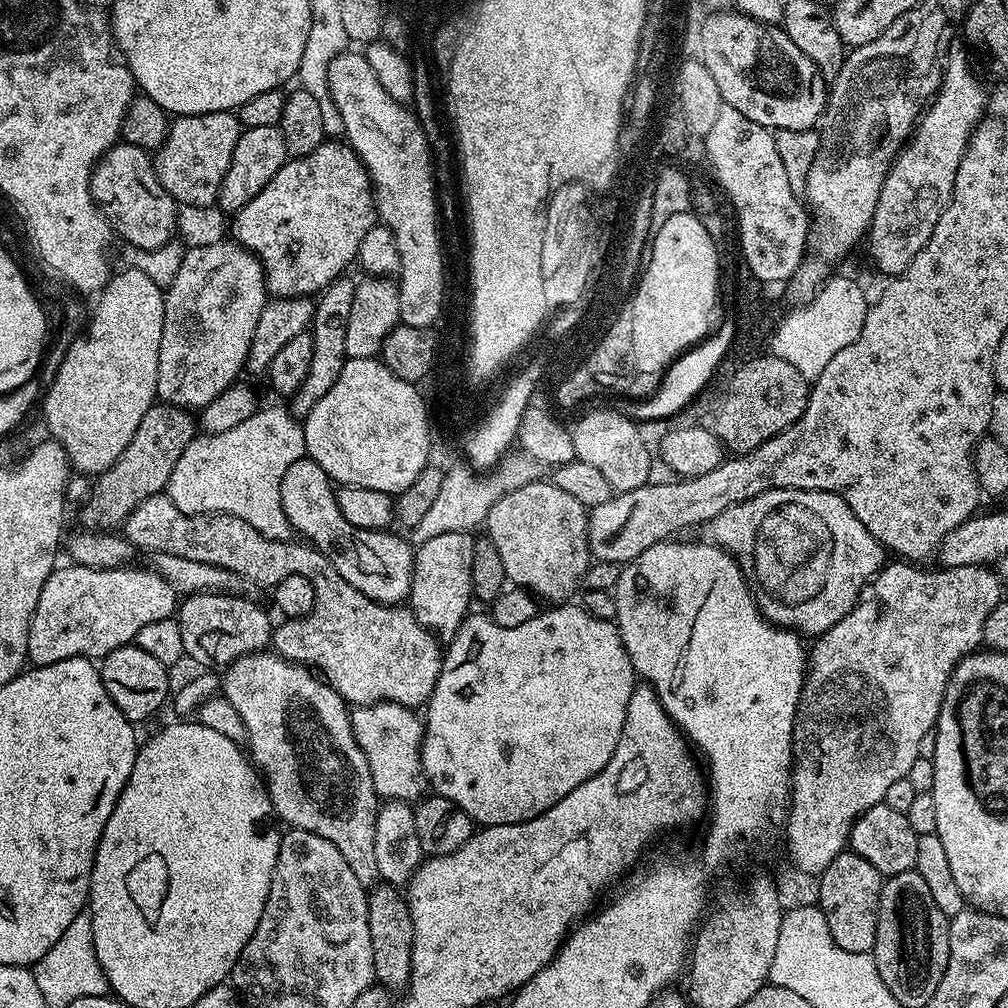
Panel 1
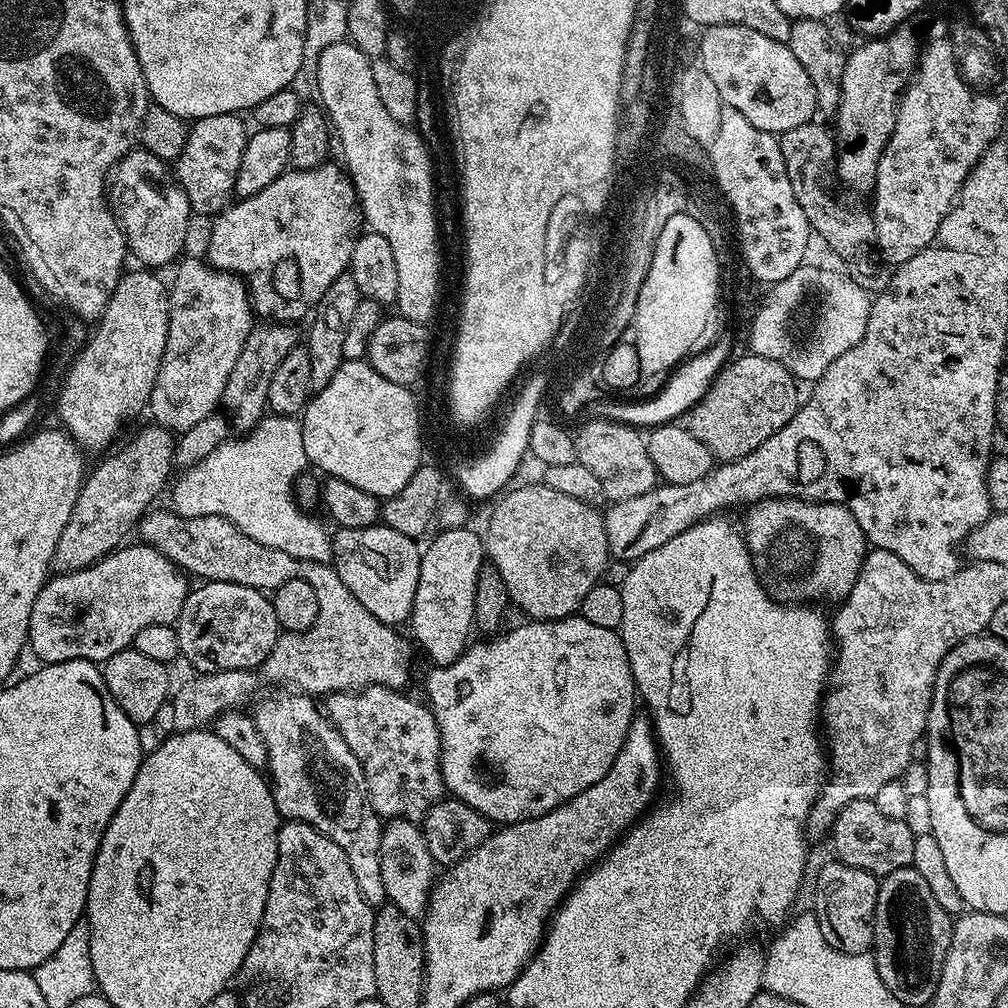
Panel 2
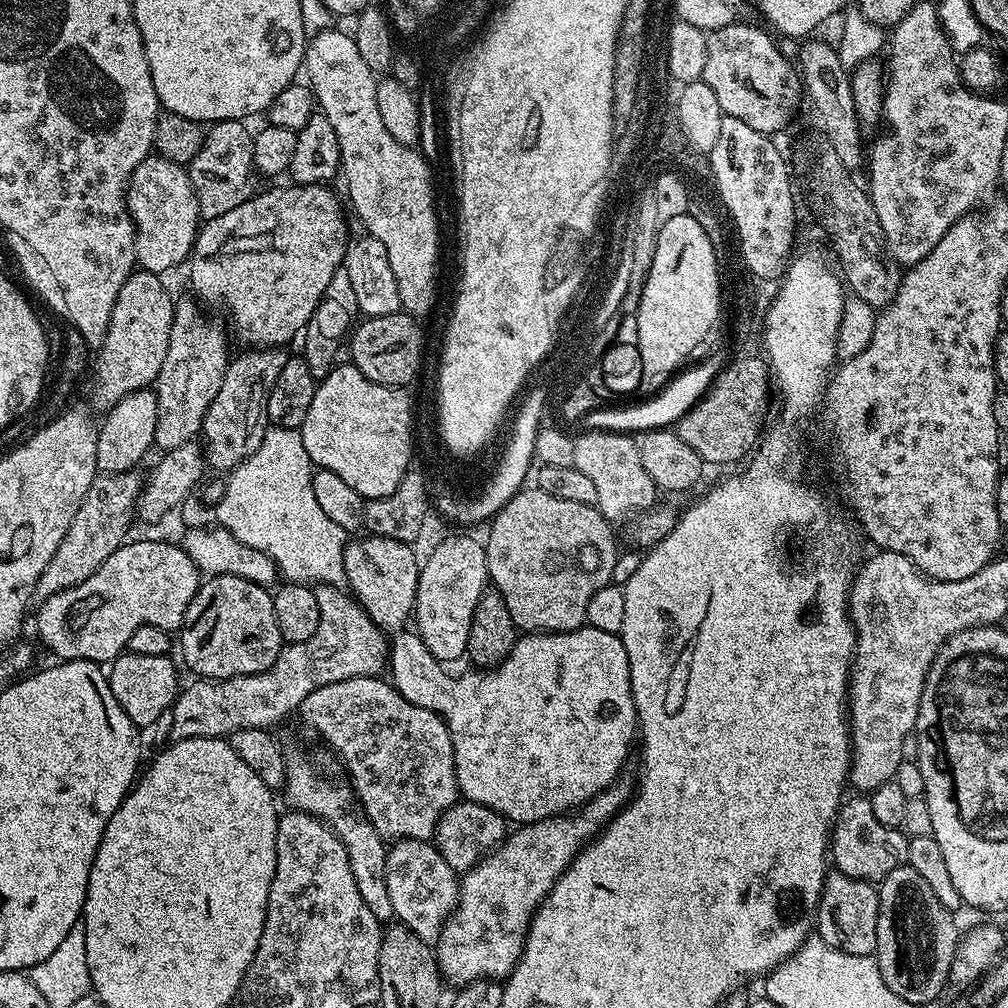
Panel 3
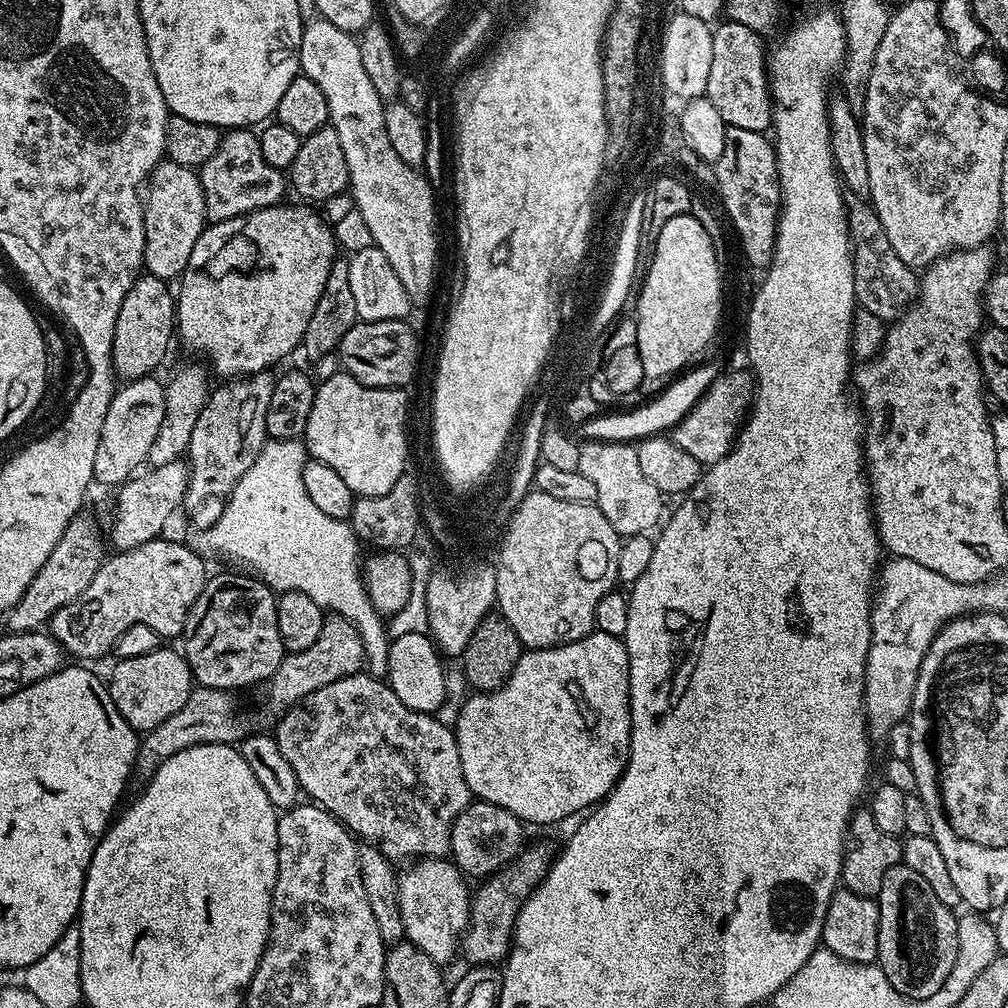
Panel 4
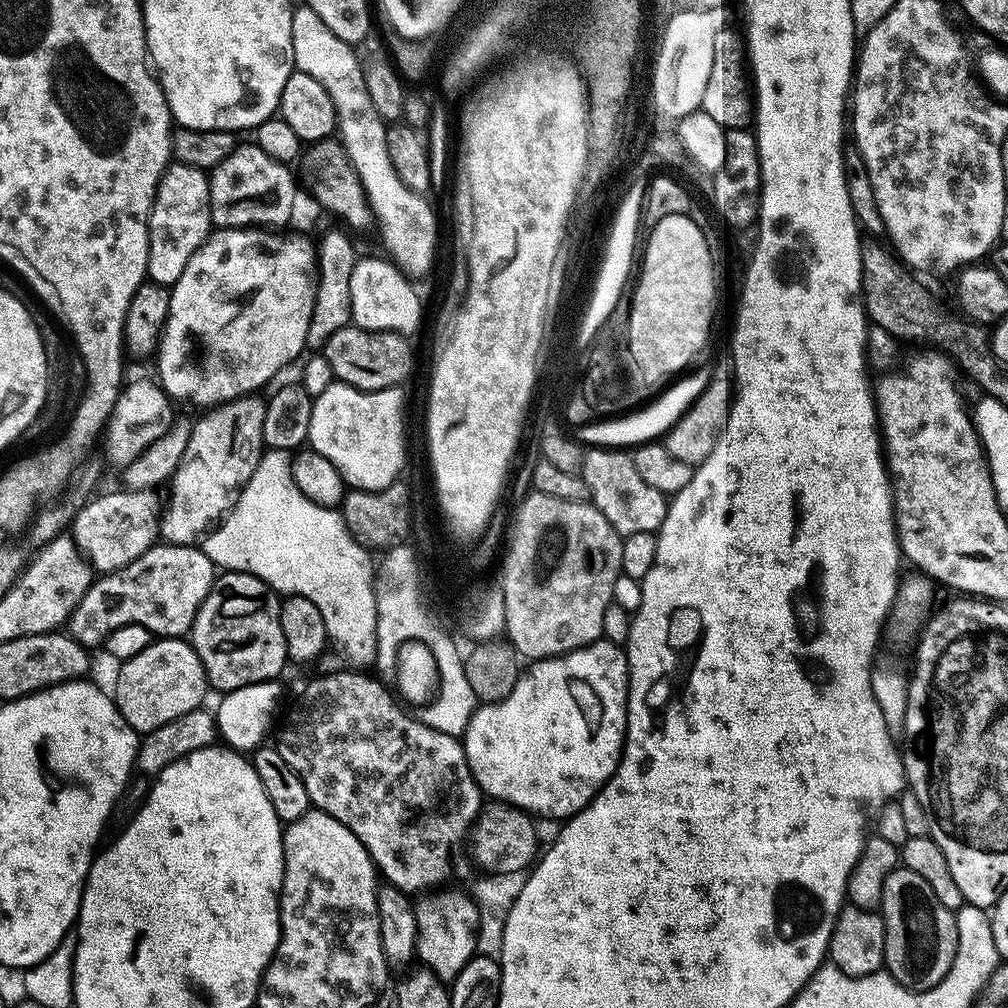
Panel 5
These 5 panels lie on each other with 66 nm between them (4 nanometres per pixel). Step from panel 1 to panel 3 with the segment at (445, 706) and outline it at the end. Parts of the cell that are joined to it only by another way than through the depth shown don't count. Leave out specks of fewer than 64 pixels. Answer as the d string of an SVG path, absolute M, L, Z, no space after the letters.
M597 626L576 628L572 632L534 632L519 637L516 645L500 664L487 670L471 670L460 677L451 676L445 665L426 650L426 642L422 642L419 634L412 630L404 630L393 635L390 640L390 683L398 689L402 698L414 702L414 706L422 706L426 710L436 713L448 726L450 742L454 746L454 770L456 781L460 787L460 796L472 800L487 808L492 808L505 821L513 825L533 824L539 820L549 820L552 816L562 816L579 809L593 800L599 792L604 792L616 783L621 775L620 767L628 760L628 751L633 751L634 741L638 736L636 723L636 707L630 686L630 662L626 658L626 646L615 631L607 632L607 627Z

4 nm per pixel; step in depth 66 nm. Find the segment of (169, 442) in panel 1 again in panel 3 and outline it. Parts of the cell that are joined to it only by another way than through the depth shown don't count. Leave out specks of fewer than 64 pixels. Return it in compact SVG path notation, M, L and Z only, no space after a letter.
M131 470L97 475L90 490L86 490L86 498L82 498L82 506L78 506L78 514L74 514L74 522L70 522L70 530L66 530L66 538L58 542L50 566L46 566L42 578L38 578L36 596L41 601L86 582L86 578L90 578L90 574L94 574L94 570L98 570L98 566L129 539L128 527L132 524L132 516L134 520L137 515L142 491L142 476L138 473Z

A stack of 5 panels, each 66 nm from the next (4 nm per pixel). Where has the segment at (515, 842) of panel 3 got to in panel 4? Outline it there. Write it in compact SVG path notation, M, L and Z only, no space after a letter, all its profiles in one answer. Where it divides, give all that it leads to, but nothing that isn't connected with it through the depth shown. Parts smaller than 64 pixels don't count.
M536 844L533 848L532 845L525 847L524 851L511 864L487 877L481 883L484 885L477 892L475 889L472 896L472 914L468 918L468 931L462 937L462 956L469 960L467 962L469 965L490 964L496 966L507 957L512 947L512 929L516 927L516 916L520 912L520 907L523 906L531 892L544 880L545 874L552 866L553 859L554 852L551 852L544 844Z

